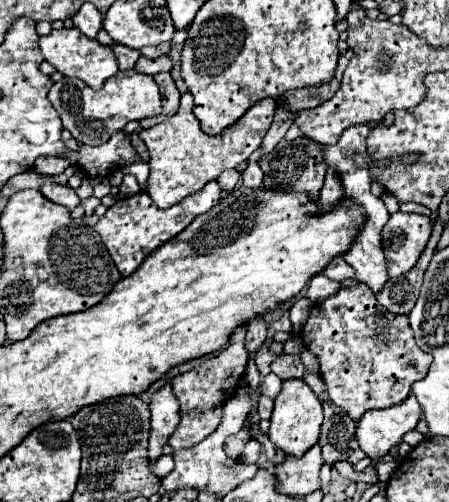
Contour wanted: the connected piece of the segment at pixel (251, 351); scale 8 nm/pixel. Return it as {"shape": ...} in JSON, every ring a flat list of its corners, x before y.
{"shape":[[256,318,254,322,248,324,248,332,246,332,248,356,254,358,256,352,264,346,264,342,266,342,266,324,264,324,264,318]]}

